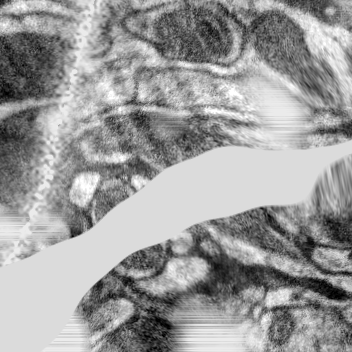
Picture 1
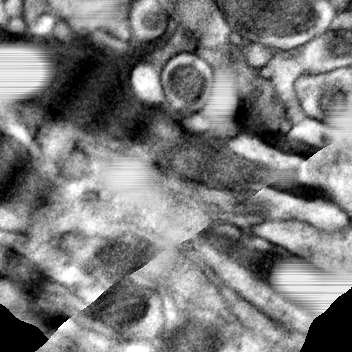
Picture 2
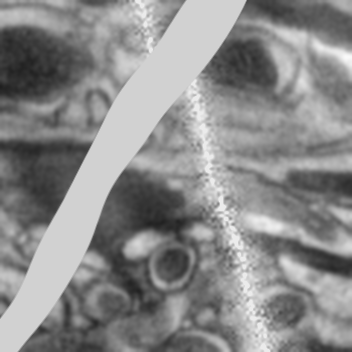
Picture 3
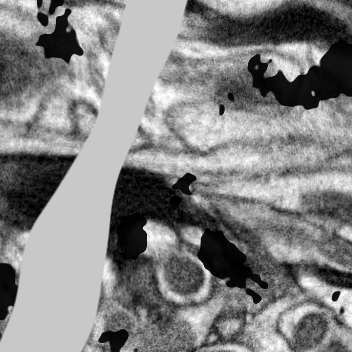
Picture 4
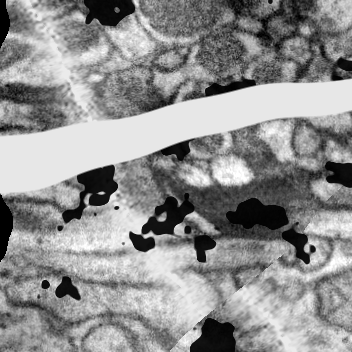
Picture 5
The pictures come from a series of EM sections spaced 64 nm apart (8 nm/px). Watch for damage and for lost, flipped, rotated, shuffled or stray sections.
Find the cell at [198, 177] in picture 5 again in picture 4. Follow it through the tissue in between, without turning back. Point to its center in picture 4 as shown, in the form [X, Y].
[195, 236]

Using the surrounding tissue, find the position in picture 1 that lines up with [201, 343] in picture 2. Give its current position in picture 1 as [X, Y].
[286, 42]

